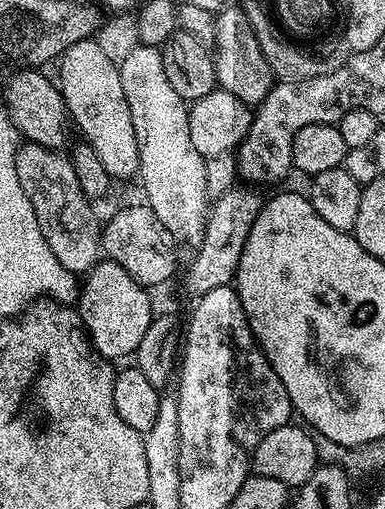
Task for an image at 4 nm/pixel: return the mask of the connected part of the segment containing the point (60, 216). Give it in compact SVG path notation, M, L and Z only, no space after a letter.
M29 141L23 142L16 153L16 177L20 177L20 189L24 189L24 197L32 201L40 233L44 233L44 241L48 241L48 249L56 253L56 261L60 261L60 265L64 265L64 269L68 269L72 275L85 276L99 262L103 224L100 219L98 223L98 215L94 212L95 204L84 193L84 189L80 189L80 180L76 177L76 169L72 169L69 158L62 151L53 151Z

